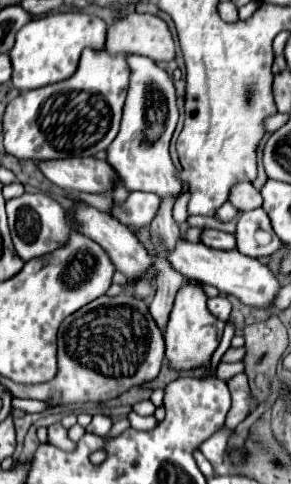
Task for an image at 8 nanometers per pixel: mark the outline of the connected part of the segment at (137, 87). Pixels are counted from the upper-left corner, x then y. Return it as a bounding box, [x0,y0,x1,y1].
[107,55,185,329]

